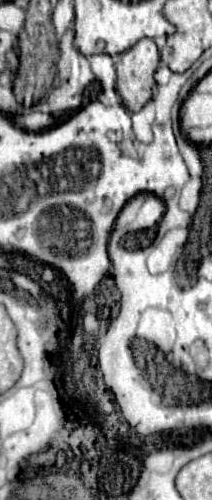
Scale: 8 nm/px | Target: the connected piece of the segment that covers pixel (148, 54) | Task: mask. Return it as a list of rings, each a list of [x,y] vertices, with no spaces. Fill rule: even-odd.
[[[151,38],[139,40],[131,50],[117,54],[117,92],[131,112],[139,112],[151,98],[153,72],[159,66],[159,50]]]

